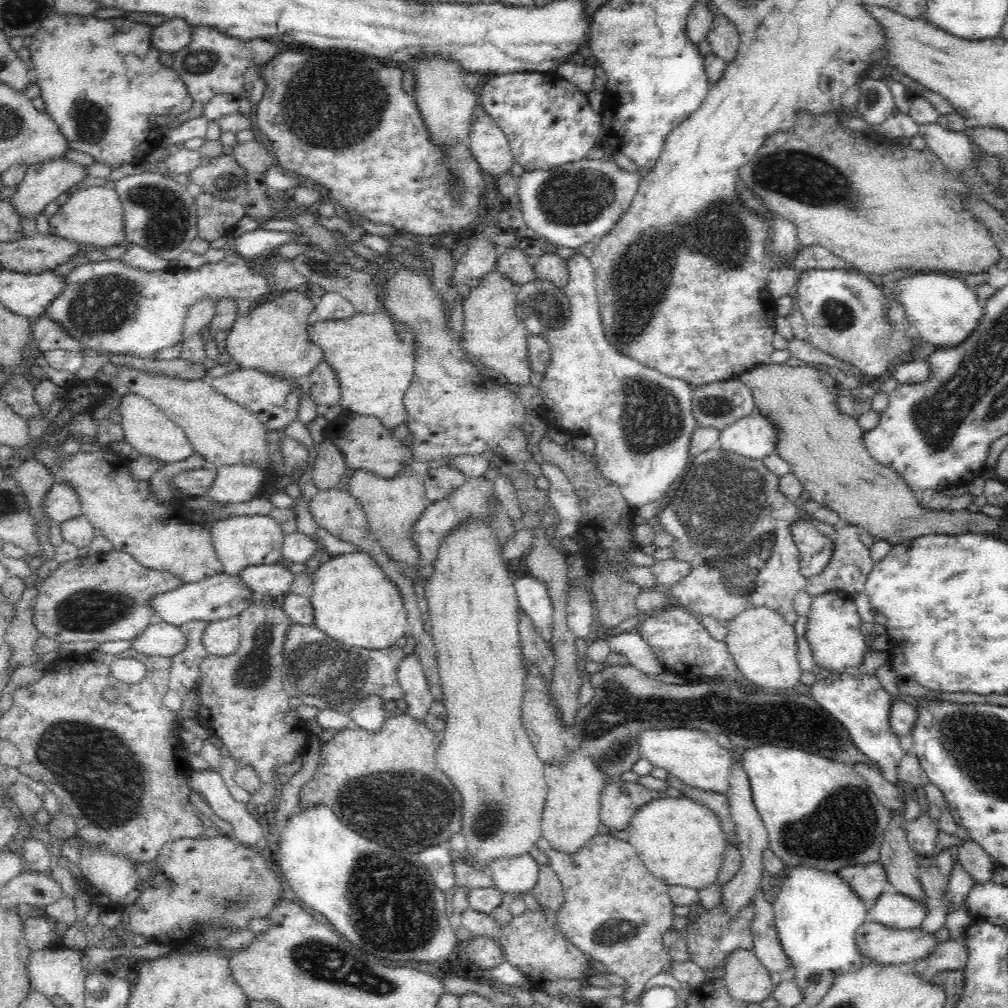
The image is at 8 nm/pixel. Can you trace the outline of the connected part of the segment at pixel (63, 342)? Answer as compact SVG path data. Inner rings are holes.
M42 316L38 322L31 326L32 341L36 344L37 350L40 352L48 352L48 350L67 350L68 352L76 352L80 349L79 344L66 334L56 322Z

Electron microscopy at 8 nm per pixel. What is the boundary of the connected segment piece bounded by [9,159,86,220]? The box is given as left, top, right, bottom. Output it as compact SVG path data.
M46 160L40 164L32 164L27 167L24 180L16 187L16 192L9 198L15 215L20 220L35 220L43 214L44 209L50 202L58 201L59 195L64 194L68 189L85 177L85 167L74 165L66 161Z

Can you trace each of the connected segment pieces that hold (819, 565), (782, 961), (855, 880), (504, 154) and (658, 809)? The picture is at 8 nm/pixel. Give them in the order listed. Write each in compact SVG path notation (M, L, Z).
M804 515L790 524L790 533L800 556L800 574L804 579L816 576L828 565L834 554L832 539L816 531L813 519Z
M758 888L756 896L754 896L753 907L755 919L751 922L752 950L755 951L755 956L768 972L785 975L790 970L789 962L779 943L772 905L765 899L761 888Z
M879 862L841 868L838 872L835 871L835 875L848 884L851 891L866 904L868 909L882 894L884 884L888 881L886 871Z
M480 104L472 118L468 149L480 171L492 178L509 174L515 164L507 136Z
M662 796L644 804L632 816L625 831L640 860L658 880L664 880L670 886L700 889L718 878L728 839L718 815L708 806L687 796Z

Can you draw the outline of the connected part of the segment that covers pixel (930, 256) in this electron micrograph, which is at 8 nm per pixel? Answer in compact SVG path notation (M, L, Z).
M796 110L796 118L794 118L793 127L789 131L778 131L768 135L760 149L756 151L754 158L743 164L738 170L738 180L744 182L744 186L756 194L756 198L762 200L762 206L776 218L785 218L789 220L796 229L796 238L802 246L821 246L829 250L831 256L838 256L850 263L852 268L863 270L864 272L872 272L872 274L882 274L894 268L910 268L910 270L926 270L934 272L946 272L946 270L954 270L956 275L968 274L971 272L980 272L988 270L991 264L995 264L999 254L999 250L995 247L995 240L992 237L990 229L982 223L968 207L964 199L979 198L980 193L971 187L971 184L957 172L953 172L940 159L938 154L932 152L927 146L922 150L917 150L911 146L906 149L898 149L891 145L890 140L869 134L863 130L850 131L842 127L841 121L848 116L844 110L838 110L833 113L826 114L807 114L807 112L799 112Z

